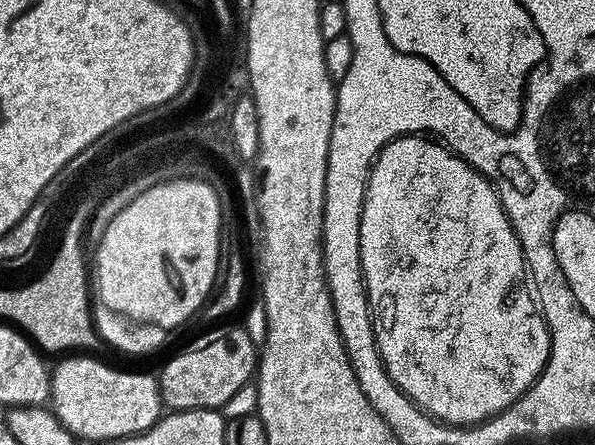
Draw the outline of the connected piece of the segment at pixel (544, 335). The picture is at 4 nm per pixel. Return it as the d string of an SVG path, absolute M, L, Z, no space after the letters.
M421 134L400 135L388 145L384 145L382 150L378 152L378 156L375 157L373 165L370 166L370 176L366 178L366 196L362 202L362 216L360 217L360 261L362 262L362 278L366 280L366 296L370 302L370 313L374 317L374 336L376 337L376 345L378 346L380 357L386 366L388 377L415 403L417 407L422 408L427 415L434 416L435 420L455 427L468 427L476 423L485 423L487 419L491 419L492 416L498 415L504 408L511 407L513 403L518 399L521 399L522 394L538 380L540 373L546 368L546 363L550 360L550 330L546 328L546 320L542 318L542 313L536 302L535 296L528 286L528 268L526 259L522 255L522 246L516 237L514 227L510 223L510 218L506 216L506 211L502 207L500 197L493 185L490 184L490 181L481 175L473 165L463 161L460 156L454 154L445 143L439 141L437 138L423 137Z

